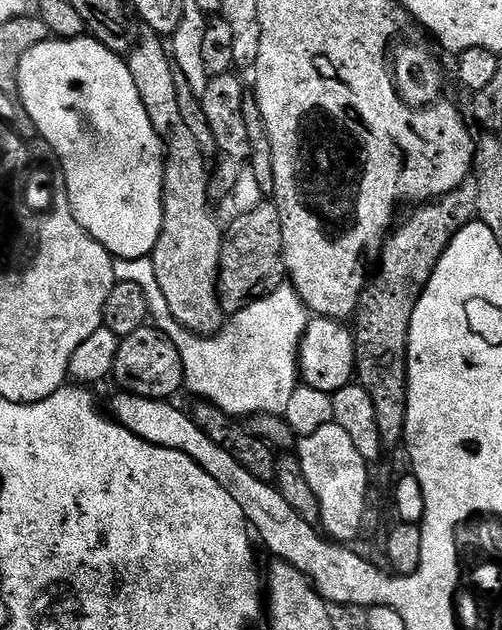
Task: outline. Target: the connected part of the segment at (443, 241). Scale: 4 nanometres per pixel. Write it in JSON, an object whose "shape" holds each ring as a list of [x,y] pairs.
{"shape":[[[463,186],[413,211],[416,212],[384,240],[378,266],[360,294],[360,305],[354,316],[354,375],[358,386],[366,389],[366,393],[370,393],[370,401],[374,401],[374,417],[378,419],[378,433],[385,448],[399,448],[404,437],[408,400],[408,334],[412,314],[452,238],[477,218],[476,193]]]}

